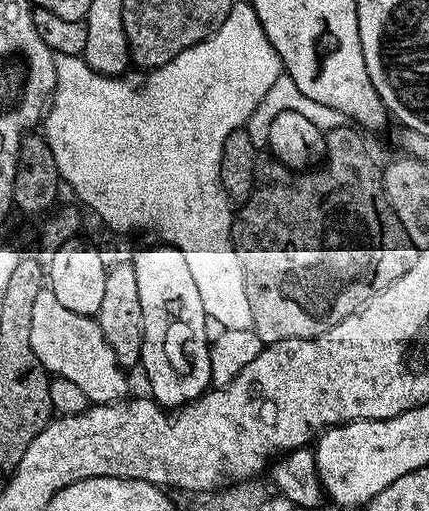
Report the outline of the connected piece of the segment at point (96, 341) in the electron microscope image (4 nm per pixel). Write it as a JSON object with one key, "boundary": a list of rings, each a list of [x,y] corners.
{"boundary":[[[49,289],[42,290],[36,296],[32,308],[32,350],[36,352],[36,357],[40,357],[46,372],[64,381],[72,381],[91,404],[120,403],[127,398],[127,372],[118,364],[116,353],[112,345],[108,345],[104,329],[100,329],[97,318],[93,315],[72,313],[72,309],[67,309],[56,297],[56,293],[52,293]]]}

